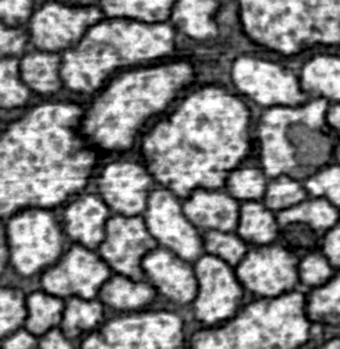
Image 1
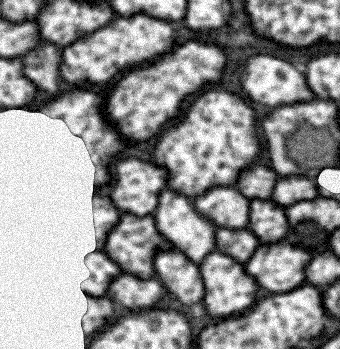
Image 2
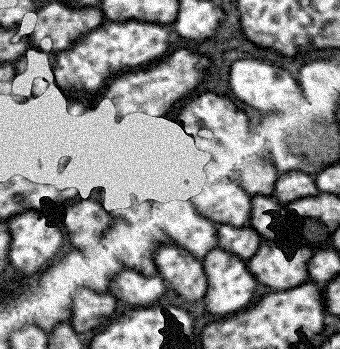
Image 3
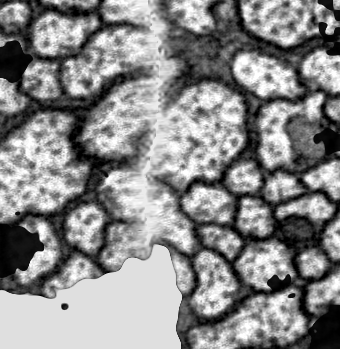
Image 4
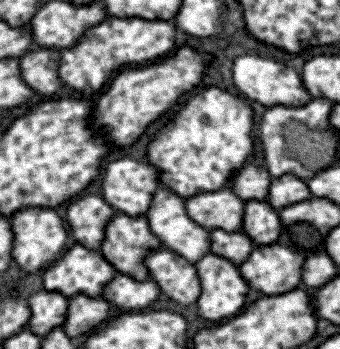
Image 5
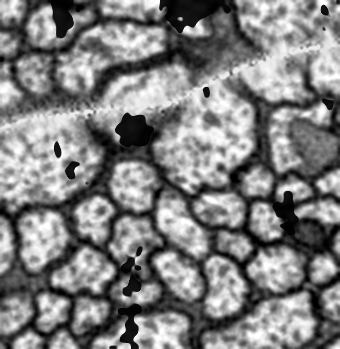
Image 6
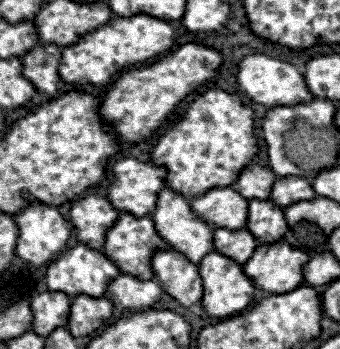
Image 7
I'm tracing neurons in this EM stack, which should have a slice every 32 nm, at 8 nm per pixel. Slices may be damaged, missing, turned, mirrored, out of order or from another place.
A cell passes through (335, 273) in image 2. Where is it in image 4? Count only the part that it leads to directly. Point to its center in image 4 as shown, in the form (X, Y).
(313, 263)

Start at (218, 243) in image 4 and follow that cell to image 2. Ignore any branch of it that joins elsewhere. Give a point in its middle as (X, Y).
(241, 244)

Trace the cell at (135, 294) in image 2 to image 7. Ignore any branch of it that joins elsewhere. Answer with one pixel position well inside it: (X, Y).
(134, 295)

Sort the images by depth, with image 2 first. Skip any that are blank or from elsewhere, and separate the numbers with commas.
2, 7, 3, 5, 6, 1, 4

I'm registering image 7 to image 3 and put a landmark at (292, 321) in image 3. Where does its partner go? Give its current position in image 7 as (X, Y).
(286, 325)

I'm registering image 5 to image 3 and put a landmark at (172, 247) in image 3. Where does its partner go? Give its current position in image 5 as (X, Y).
(167, 252)

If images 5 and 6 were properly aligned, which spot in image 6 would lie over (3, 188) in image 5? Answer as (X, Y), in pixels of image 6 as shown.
(9, 187)

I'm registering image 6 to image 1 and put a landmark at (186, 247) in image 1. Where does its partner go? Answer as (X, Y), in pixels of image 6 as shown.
(192, 246)

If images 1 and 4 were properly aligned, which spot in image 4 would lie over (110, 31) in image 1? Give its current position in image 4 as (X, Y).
(111, 38)

